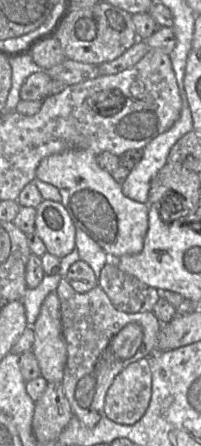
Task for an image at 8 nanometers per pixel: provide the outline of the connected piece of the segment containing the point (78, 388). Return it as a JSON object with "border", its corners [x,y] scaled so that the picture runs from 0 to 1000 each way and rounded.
{"border":[[[308,623],[279,657],[333,780],[333,809],[303,852],[313,879],[363,928],[423,955],[463,960],[522,933],[522,888],[567,848],[642,816],[776,791],[806,724],[756,697],[617,702],[582,695],[493,641],[428,657],[383,657]]]}

